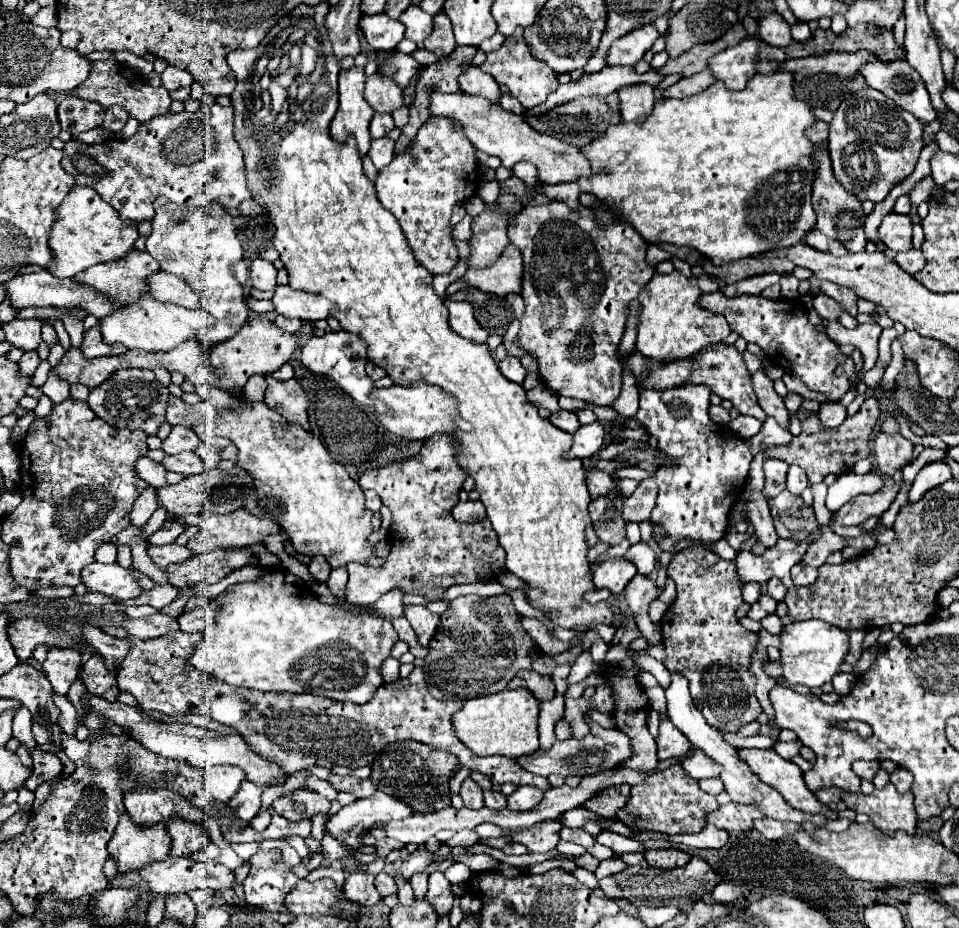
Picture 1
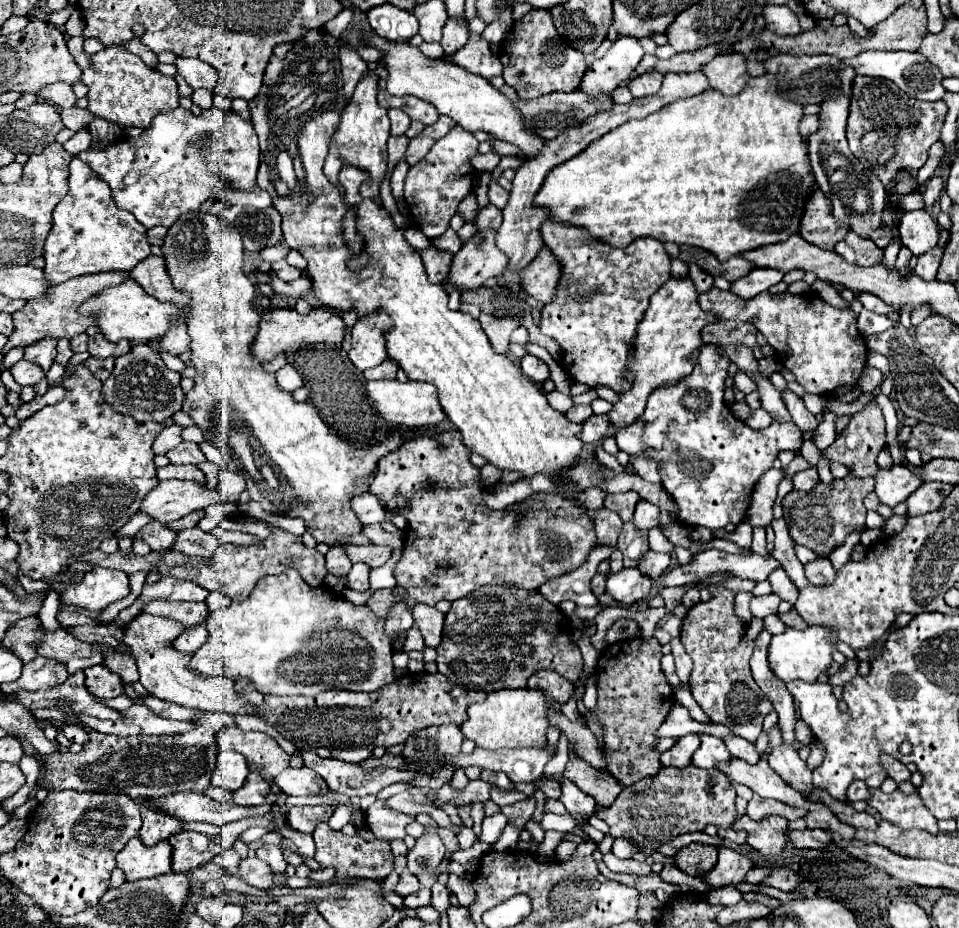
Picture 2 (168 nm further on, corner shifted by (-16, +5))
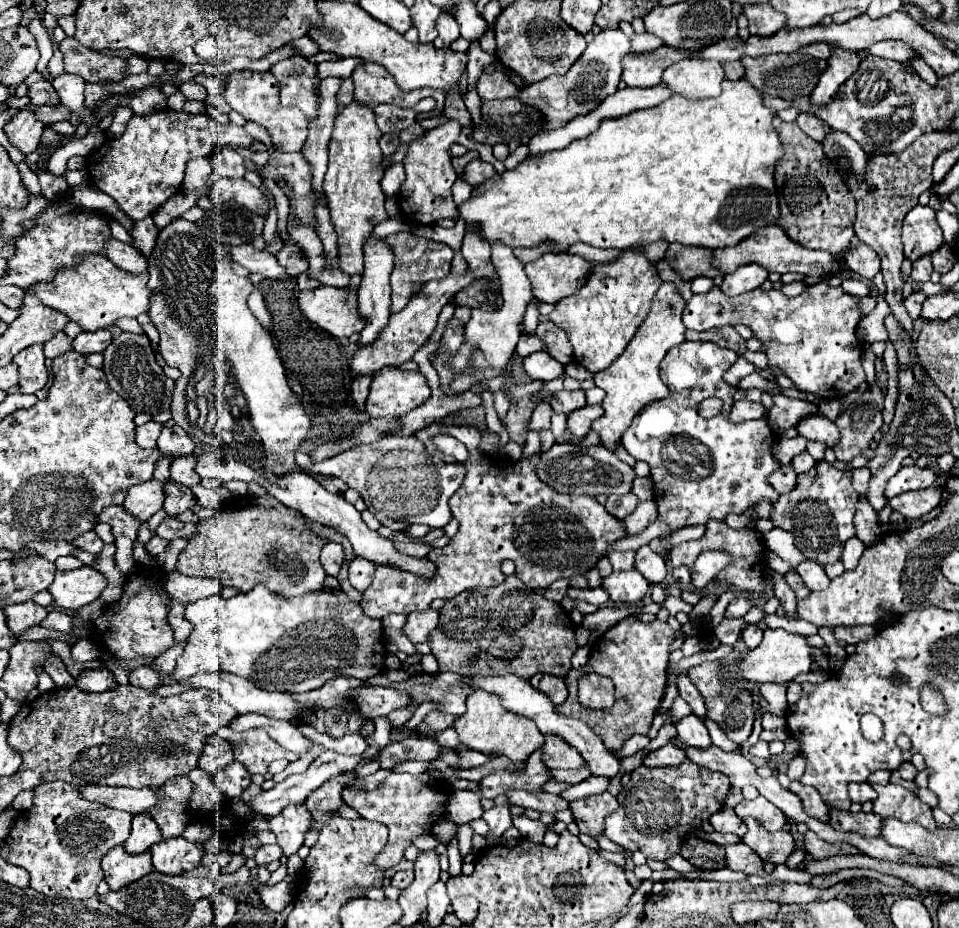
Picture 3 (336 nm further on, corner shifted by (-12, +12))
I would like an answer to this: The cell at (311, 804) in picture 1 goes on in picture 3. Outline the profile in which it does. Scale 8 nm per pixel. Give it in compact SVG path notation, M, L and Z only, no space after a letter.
M288 805L276 817L268 817L270 829L278 837L278 845L282 847L284 855L290 857L300 849L304 843L304 835L310 829L312 815L306 805Z

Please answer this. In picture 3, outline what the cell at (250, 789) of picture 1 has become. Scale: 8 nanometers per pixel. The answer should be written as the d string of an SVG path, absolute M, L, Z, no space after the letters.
M238 761L228 765L224 769L224 773L218 773L214 777L214 781L216 781L218 789L230 799L240 797L252 785L252 777L250 777L248 769L244 769L244 765L240 765Z

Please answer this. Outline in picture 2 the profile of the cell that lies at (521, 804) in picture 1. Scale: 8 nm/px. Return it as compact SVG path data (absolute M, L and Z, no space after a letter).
M526 798L526 800L520 800L512 806L504 806L502 814L508 818L508 824L512 824L516 828L524 828L524 822L528 822L532 818L534 806L536 806L536 800Z

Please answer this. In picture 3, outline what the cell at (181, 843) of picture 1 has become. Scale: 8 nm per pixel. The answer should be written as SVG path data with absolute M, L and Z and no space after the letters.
M174 837L152 845L154 869L166 875L182 875L196 869L204 857L204 845L186 841L184 837Z

